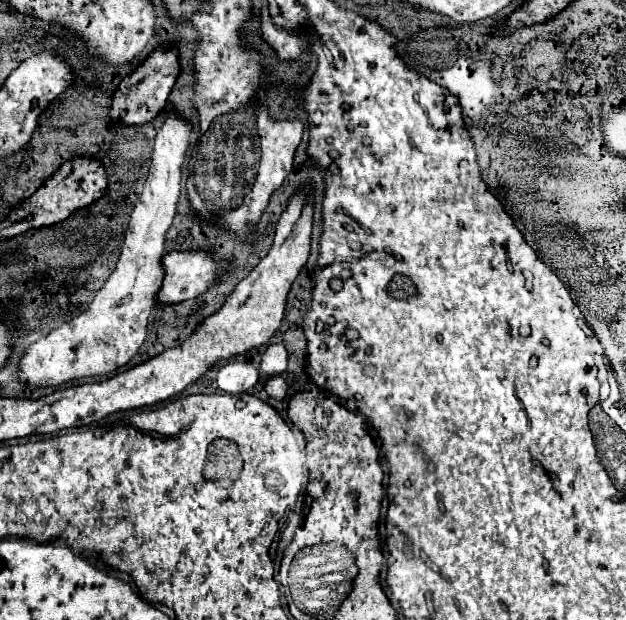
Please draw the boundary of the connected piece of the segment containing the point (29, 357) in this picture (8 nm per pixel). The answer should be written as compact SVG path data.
M172 109L156 135L150 175L132 211L130 227L114 273L82 315L50 331L28 347L16 373L20 383L26 387L58 387L72 379L112 373L136 355L146 339L148 317L158 303L158 291L164 281L164 239L176 215L176 203L182 191L182 163L190 147L190 135L192 123Z

